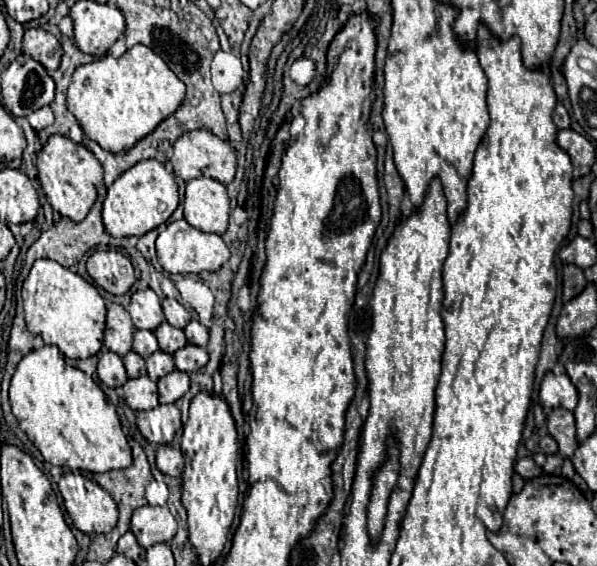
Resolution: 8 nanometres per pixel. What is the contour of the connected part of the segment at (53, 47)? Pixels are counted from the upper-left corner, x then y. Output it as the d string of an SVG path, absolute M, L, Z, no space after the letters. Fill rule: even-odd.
M29 28L23 36L23 52L39 60L49 72L55 72L61 64L61 42L43 28Z

